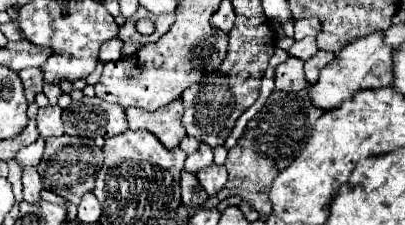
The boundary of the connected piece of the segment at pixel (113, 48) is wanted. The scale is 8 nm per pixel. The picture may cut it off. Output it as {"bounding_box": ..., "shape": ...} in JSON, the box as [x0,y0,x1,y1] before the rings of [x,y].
{"bounding_box":[98,37,122,63],"shape":[[[116,37],[116,39],[110,39],[106,41],[100,51],[98,51],[98,61],[102,63],[108,63],[108,61],[118,61],[120,59],[120,51],[122,51],[122,41]]]}

